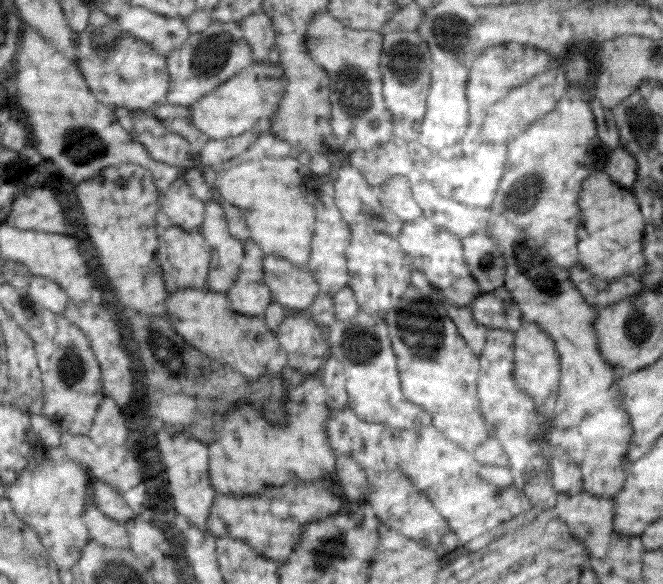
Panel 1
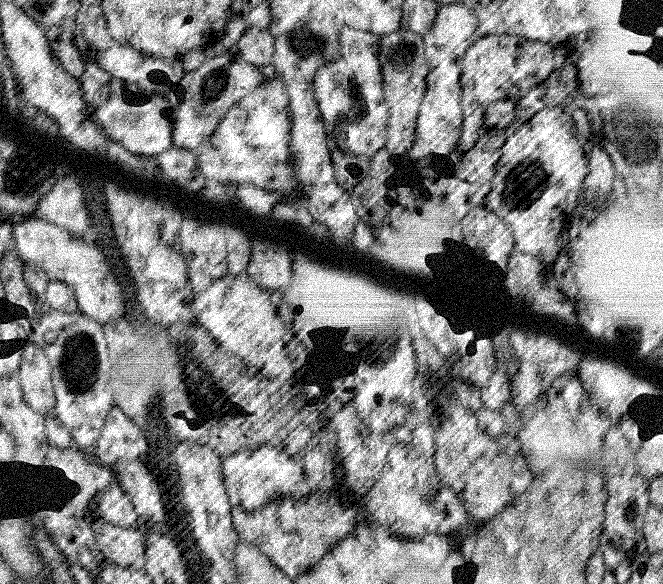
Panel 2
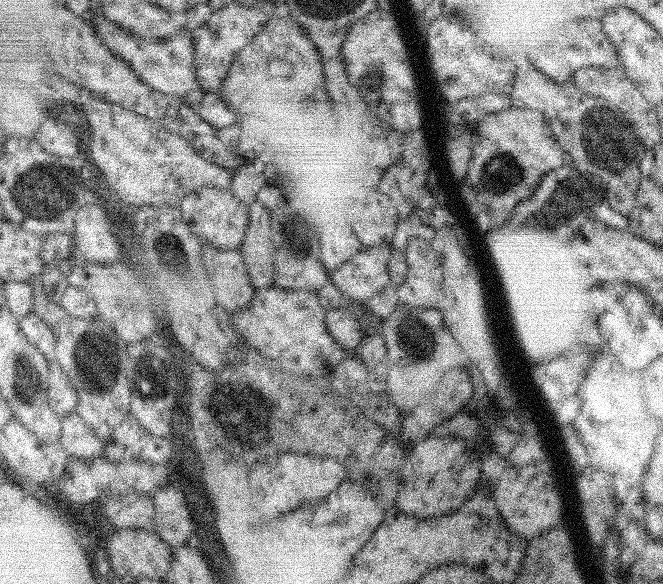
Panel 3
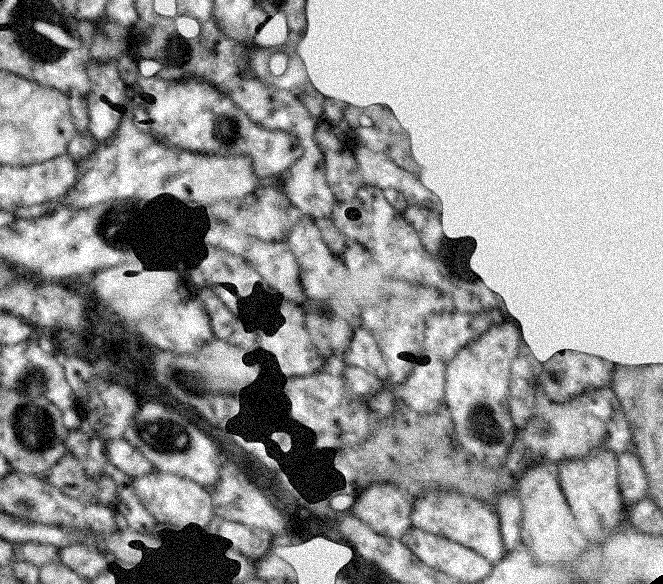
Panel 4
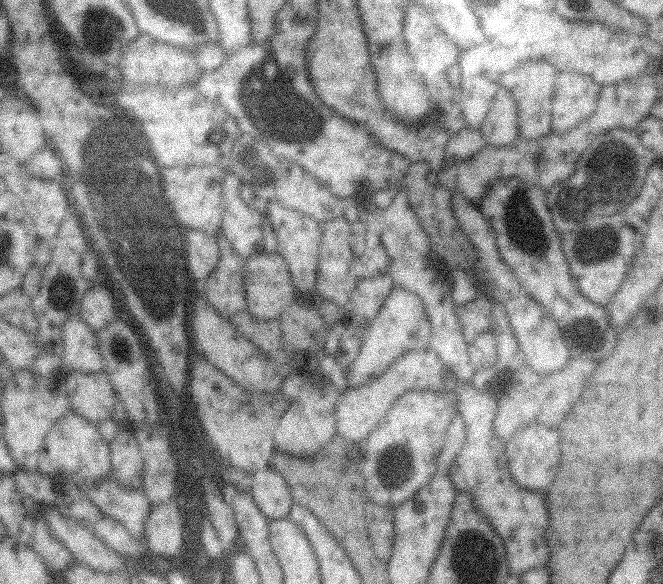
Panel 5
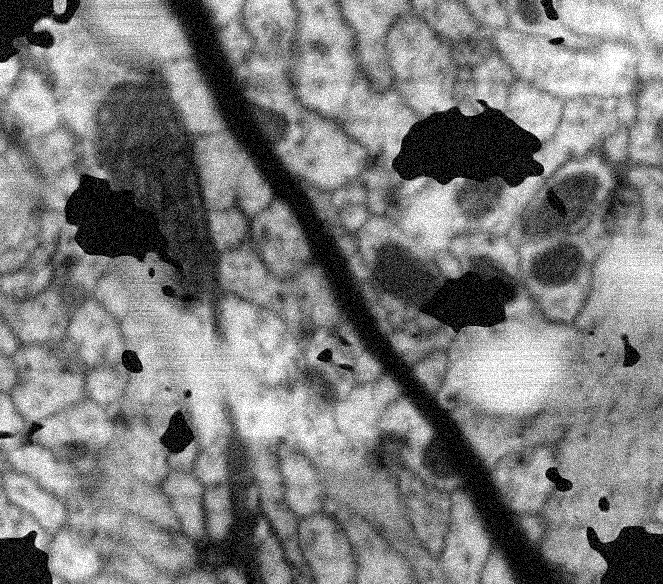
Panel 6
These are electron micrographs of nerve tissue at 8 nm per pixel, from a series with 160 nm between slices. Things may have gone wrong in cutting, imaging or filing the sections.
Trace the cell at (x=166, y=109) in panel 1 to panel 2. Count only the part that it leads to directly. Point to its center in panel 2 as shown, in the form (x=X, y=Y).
(x=184, y=167)

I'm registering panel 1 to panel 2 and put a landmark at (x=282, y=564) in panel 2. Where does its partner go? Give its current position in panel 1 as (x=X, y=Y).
(x=276, y=555)

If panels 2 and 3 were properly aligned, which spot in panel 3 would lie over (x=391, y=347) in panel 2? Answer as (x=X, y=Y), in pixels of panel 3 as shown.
(x=434, y=352)

